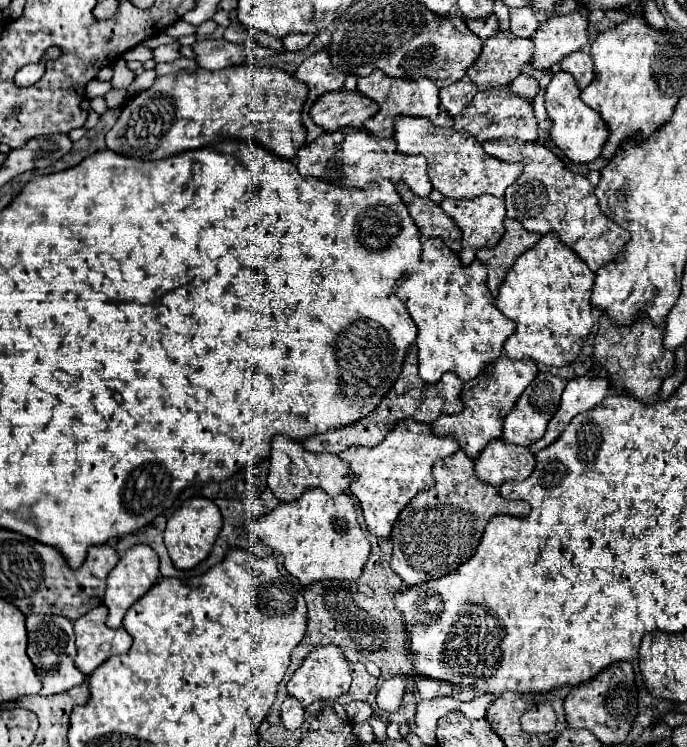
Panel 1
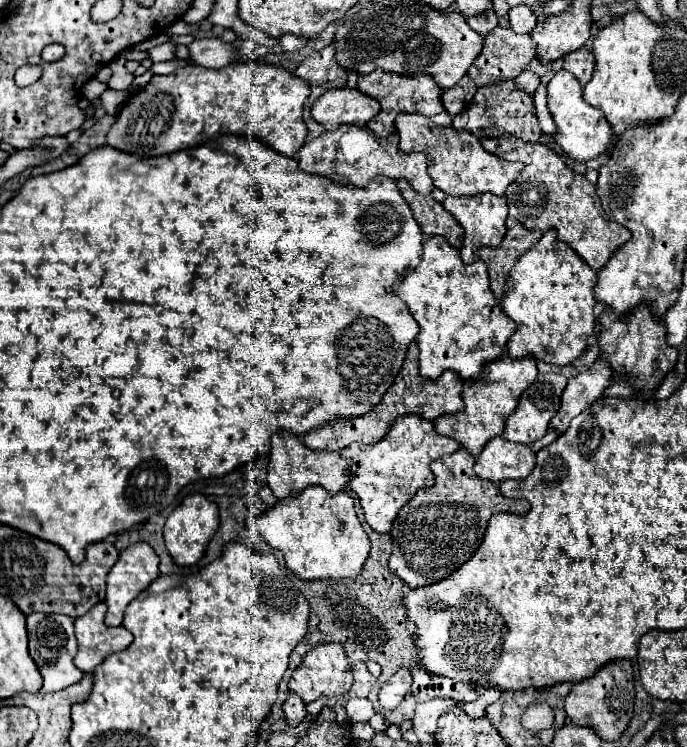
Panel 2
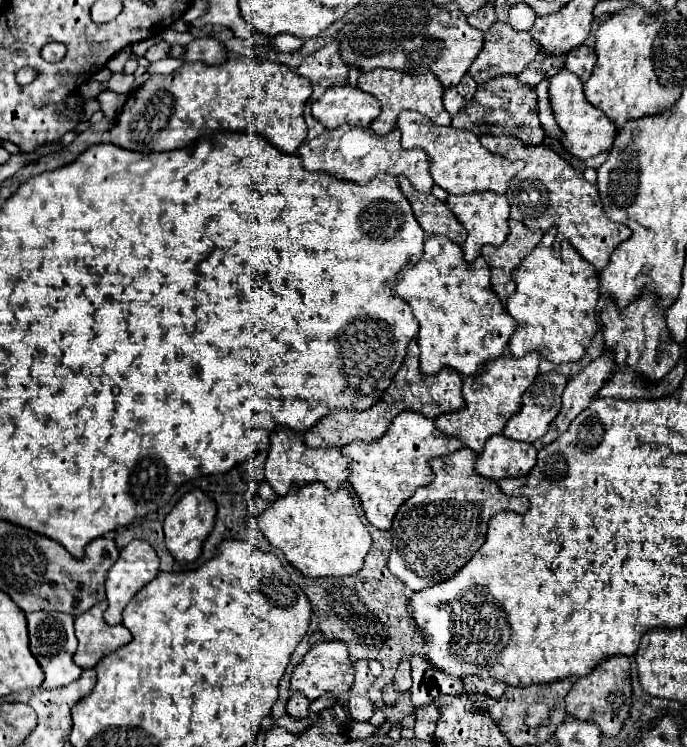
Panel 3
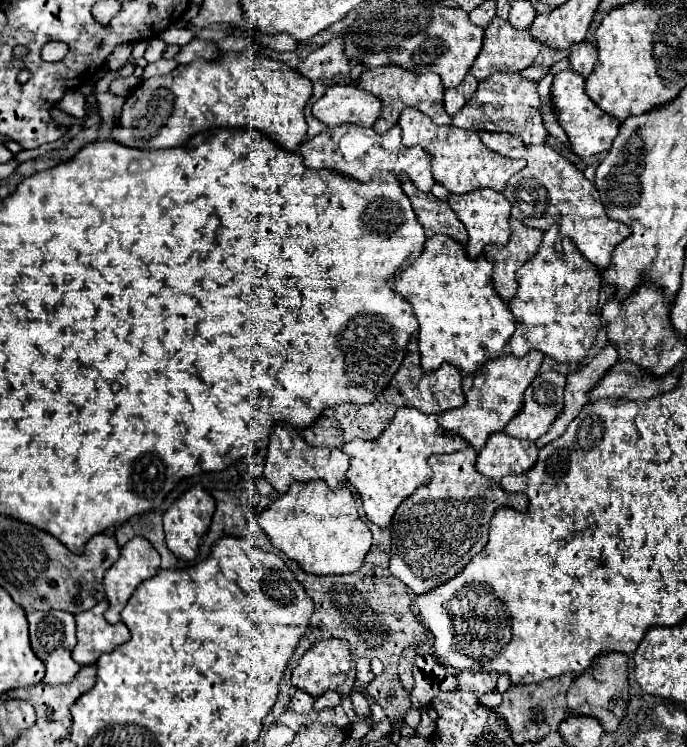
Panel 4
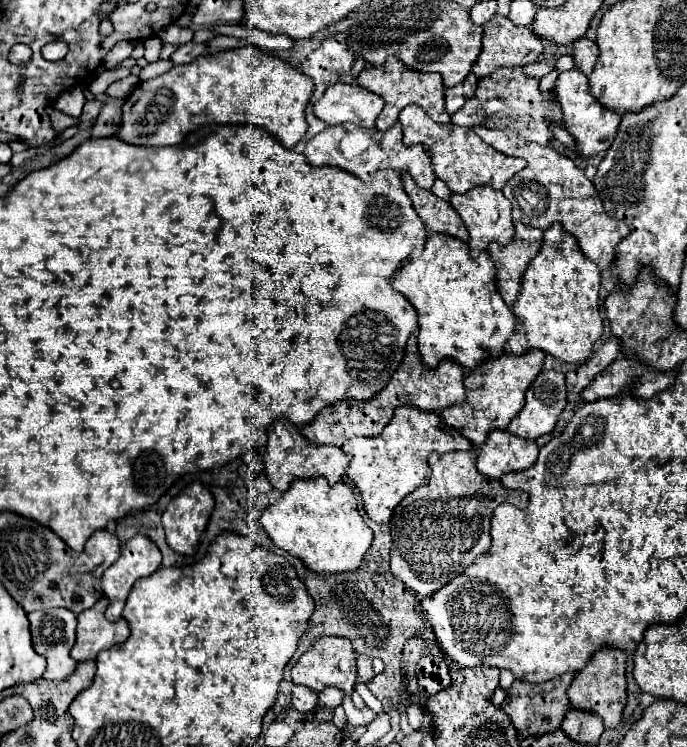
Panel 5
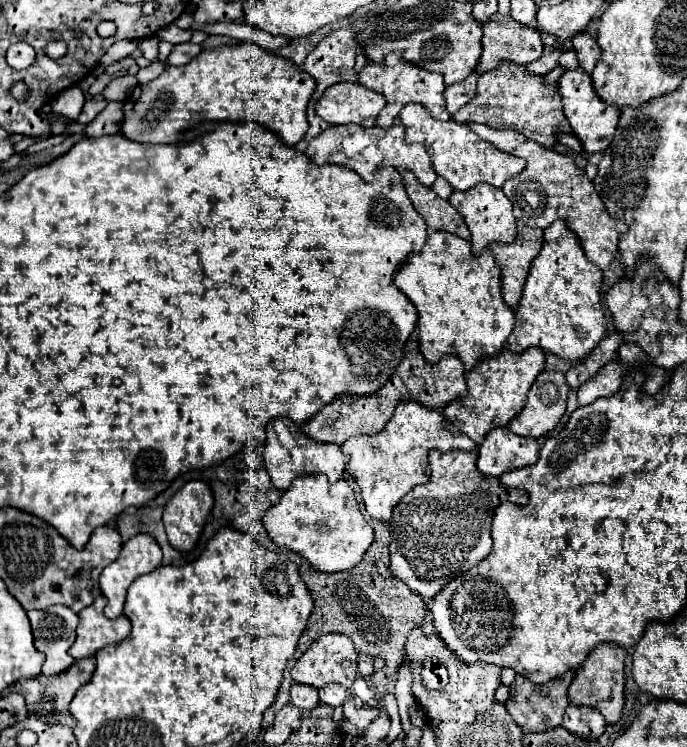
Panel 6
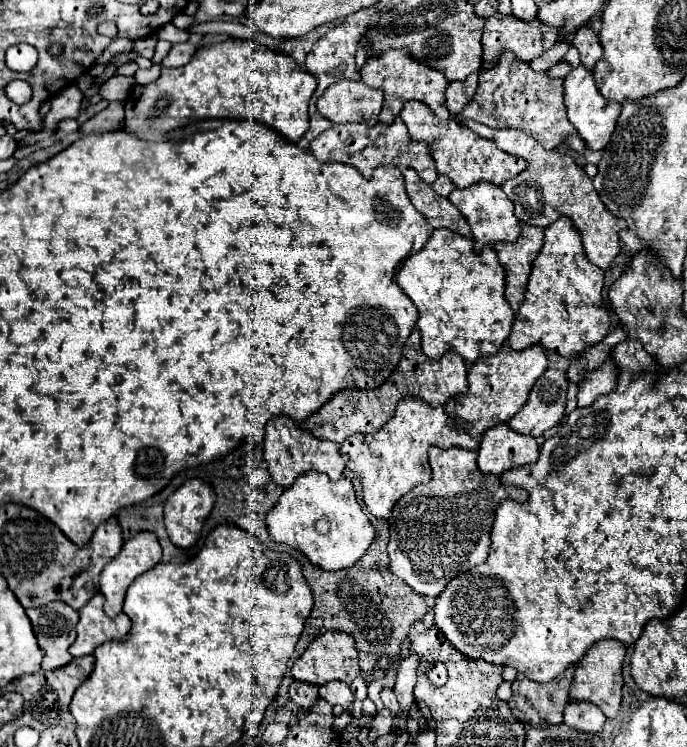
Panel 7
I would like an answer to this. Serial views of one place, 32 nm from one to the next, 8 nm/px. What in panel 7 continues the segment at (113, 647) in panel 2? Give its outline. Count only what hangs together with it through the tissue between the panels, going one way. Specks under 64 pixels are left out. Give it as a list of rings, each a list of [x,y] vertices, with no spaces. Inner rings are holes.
[[[96,594],[88,606],[84,606],[80,614],[80,622],[76,626],[78,638],[70,646],[70,654],[74,658],[94,654],[98,646],[112,640],[122,640],[130,632],[130,618],[126,614],[118,614],[116,618],[108,618],[102,610],[104,596]]]

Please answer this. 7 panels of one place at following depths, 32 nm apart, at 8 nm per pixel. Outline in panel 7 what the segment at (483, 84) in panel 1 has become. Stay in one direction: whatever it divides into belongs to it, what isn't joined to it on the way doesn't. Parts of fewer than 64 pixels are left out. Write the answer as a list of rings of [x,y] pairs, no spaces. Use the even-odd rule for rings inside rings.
[[[498,12],[484,24],[482,46],[484,54],[480,70],[496,66],[504,52],[512,52],[520,62],[532,62],[544,52],[540,26],[534,22],[520,22],[512,18],[512,14],[502,16]]]

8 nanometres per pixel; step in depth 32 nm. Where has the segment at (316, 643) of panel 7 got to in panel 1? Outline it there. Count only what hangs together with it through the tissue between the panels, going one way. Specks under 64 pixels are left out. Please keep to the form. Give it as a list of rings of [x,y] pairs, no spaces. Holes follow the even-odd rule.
[[[320,646],[312,650],[312,654],[308,654],[302,666],[292,674],[286,688],[288,688],[288,696],[296,698],[302,704],[302,708],[308,708],[316,700],[334,700],[342,696],[344,692],[348,692],[350,682],[352,682],[350,668],[342,650],[338,646]]]

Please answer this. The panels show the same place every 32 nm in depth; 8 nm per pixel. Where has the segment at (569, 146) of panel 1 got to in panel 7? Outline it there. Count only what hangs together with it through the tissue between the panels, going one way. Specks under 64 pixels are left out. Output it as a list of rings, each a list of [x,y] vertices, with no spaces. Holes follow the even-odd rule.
[[[578,66],[564,76],[564,104],[566,104],[568,120],[576,128],[580,138],[586,142],[586,148],[588,150],[604,150],[612,138],[612,132],[616,128],[616,120],[620,116],[622,106],[618,102],[608,102],[606,98],[600,98],[600,92],[596,90],[592,72],[584,70],[584,66]]]

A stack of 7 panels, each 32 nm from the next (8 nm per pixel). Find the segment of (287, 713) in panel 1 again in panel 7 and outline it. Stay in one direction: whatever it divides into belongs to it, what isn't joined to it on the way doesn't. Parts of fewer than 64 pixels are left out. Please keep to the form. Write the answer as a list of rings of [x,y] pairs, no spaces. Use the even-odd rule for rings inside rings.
[[[292,682],[290,684],[290,700],[300,710],[310,710],[318,702],[318,686],[308,686],[306,682]]]

